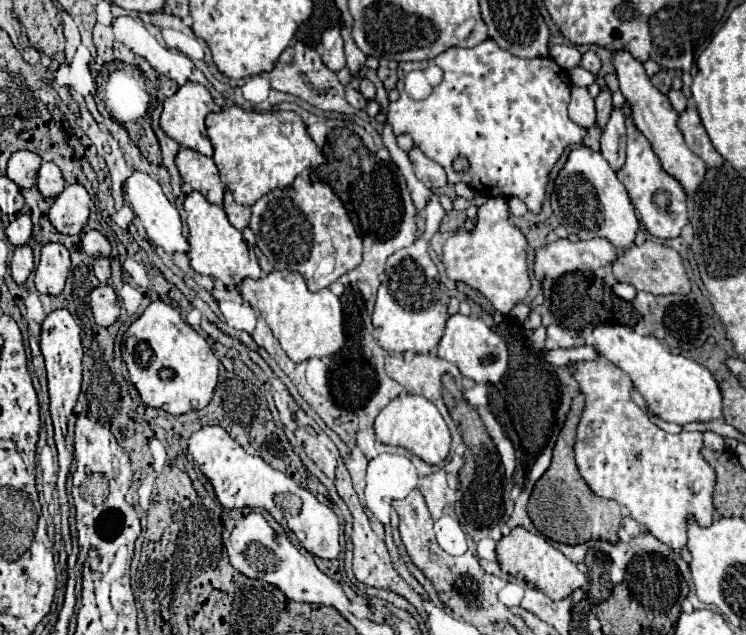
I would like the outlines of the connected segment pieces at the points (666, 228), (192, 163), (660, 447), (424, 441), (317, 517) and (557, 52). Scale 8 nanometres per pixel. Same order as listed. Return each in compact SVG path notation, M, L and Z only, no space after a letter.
M623 104L625 112L625 126L627 126L627 160L621 170L617 170L617 178L623 182L623 186L629 192L629 198L639 214L641 224L645 230L657 238L677 238L683 230L683 226L689 222L687 220L687 194L683 186L669 176L657 158L657 154L651 148L651 142L635 128L631 120L631 104Z
M183 148L183 150L179 150L175 162L177 162L183 182L191 184L193 190L201 192L209 202L223 204L225 186L219 178L213 158L207 158L191 148Z
M599 354L591 362L575 362L575 380L585 394L585 408L579 416L577 436L575 436L575 462L589 484L589 488L601 496L611 498L619 506L627 508L627 514L647 528L663 544L671 546L679 554L687 554L687 516L693 514L699 524L711 524L713 520L713 490L715 490L715 470L703 460L703 434L701 432L679 432L667 434L657 428L649 416L633 402L633 382L631 378Z
M399 394L397 398L393 398L377 414L375 434L377 434L379 442L391 444L391 446L403 446L403 448L415 452L427 464L441 464L449 454L451 436L449 436L449 428L447 428L443 416L439 414L437 406L431 400L417 396L417 394Z
M203 426L189 440L189 454L197 462L199 470L213 484L215 496L223 508L263 508L285 530L293 532L295 540L317 558L335 560L341 552L339 546L339 522L335 512L321 504L309 490L301 488L287 474L271 468L259 456L247 454L221 426Z
M569 44L549 46L549 58L555 60L563 70L571 70L571 68L579 66L579 56L581 56L581 52L575 46L569 46Z

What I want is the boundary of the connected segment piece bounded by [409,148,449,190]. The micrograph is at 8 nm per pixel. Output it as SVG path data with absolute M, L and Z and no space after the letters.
M413 148L409 152L409 160L413 164L413 170L415 170L415 176L419 182L423 182L427 188L431 190L439 190L443 186L447 186L447 174L443 170L441 164L437 164L435 160L423 156L423 152L419 152L419 148Z

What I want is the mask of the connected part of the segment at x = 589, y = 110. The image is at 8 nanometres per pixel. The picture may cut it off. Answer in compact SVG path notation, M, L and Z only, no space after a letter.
M573 86L571 88L569 118L575 124L583 126L583 128L591 128L595 124L595 102L589 96L587 88L579 88L579 86Z

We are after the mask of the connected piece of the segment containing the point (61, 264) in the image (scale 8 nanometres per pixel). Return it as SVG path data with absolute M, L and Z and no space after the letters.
M45 244L35 270L35 288L39 294L61 294L69 274L69 252L63 244Z

